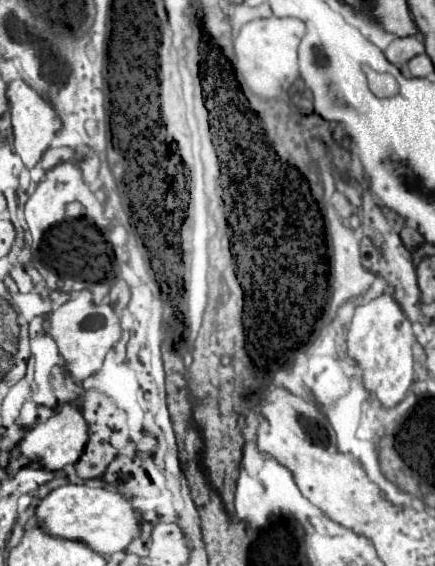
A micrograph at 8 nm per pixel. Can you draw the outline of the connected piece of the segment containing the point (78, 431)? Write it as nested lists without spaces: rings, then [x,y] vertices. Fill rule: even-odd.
[[[75,399],[61,405],[51,419],[33,425],[19,443],[21,455],[29,457],[33,463],[41,463],[49,471],[57,471],[57,469],[63,469],[65,465],[77,463],[79,457],[83,455],[83,449],[89,437],[89,425],[81,413],[81,401],[83,399]]]

